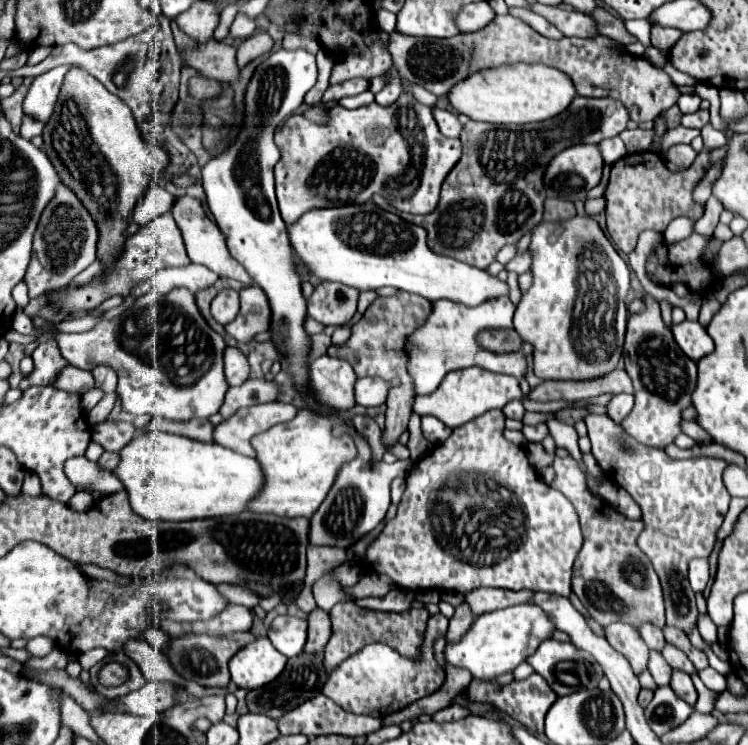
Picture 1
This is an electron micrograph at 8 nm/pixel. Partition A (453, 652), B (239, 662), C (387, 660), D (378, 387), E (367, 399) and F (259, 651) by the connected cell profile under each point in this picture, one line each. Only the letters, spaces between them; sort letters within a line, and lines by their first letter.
A
B F
C
D E

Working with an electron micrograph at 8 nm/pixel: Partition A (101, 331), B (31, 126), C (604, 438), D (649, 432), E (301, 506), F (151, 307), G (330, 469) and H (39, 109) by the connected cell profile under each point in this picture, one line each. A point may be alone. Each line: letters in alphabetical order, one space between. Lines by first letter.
A F
B
C
D
E G
H

